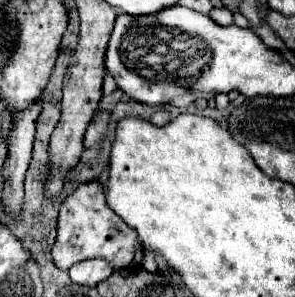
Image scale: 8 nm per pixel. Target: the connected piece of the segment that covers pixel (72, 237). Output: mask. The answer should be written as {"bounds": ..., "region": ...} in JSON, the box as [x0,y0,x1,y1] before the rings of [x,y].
{"bounds":[52,180,138,276],"region":[[[98,180],[82,184],[64,200],[58,216],[58,236],[52,246],[52,260],[60,270],[68,270],[72,264],[88,258],[104,258],[116,272],[130,276],[138,248],[138,234],[122,218],[118,218],[112,208],[108,208]]]}

